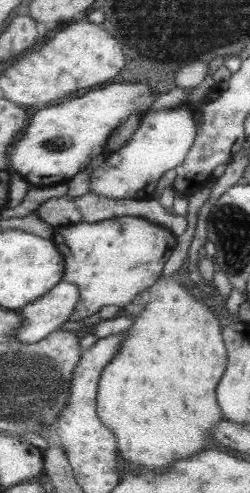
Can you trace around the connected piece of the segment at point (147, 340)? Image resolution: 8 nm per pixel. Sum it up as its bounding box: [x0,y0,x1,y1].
[96,271,226,472]

